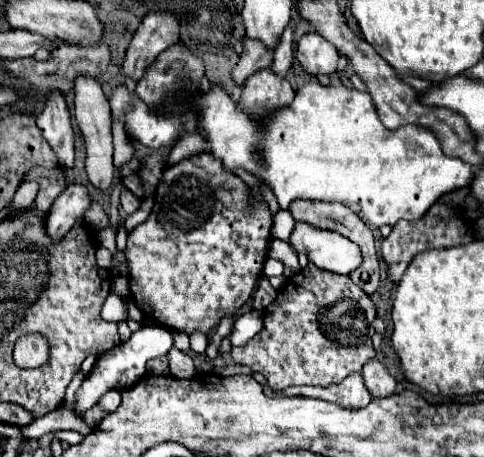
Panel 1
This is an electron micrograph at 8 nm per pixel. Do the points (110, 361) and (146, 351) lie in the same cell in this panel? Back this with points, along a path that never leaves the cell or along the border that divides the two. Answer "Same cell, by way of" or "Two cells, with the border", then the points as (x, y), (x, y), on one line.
Same cell, by way of (144, 352)

